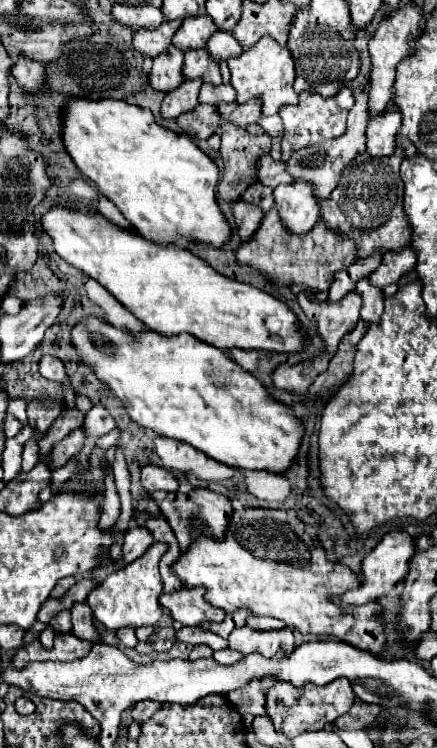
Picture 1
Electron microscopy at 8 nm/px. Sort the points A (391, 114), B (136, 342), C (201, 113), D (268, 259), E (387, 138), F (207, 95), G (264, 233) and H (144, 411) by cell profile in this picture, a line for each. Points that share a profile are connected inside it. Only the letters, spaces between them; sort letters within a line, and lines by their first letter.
A E
B H
C
D G
F

